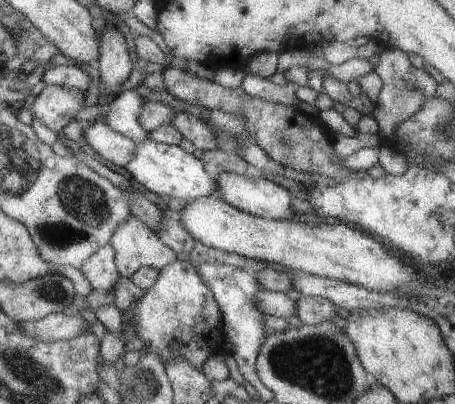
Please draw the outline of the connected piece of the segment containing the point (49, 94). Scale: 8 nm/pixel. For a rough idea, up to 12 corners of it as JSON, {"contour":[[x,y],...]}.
{"contour":[[47,85],[33,117],[56,133],[82,109],[77,89]]}

